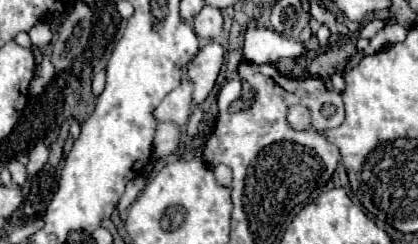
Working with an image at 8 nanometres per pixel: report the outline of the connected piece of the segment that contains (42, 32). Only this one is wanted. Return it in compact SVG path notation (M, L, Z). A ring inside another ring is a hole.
M47 20L33 26L33 30L29 30L29 36L31 36L31 42L35 48L47 48L51 44L51 38L53 38Z

